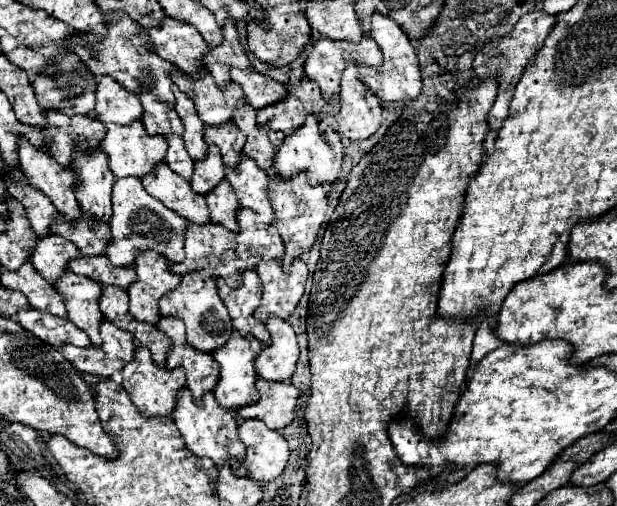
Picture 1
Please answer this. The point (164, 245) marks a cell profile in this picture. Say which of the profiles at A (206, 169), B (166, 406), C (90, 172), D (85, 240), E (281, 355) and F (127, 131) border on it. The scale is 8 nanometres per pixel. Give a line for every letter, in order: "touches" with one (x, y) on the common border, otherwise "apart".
A: apart
B: apart
C: touches (111, 201)
D: touches (109, 239)
E: apart
F: touches (129, 176)

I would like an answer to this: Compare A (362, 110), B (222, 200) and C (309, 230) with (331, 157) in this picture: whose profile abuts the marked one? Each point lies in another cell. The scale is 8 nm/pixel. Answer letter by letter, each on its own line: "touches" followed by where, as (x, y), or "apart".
A: touches (336, 132)
B: apart
C: touches (295, 175)

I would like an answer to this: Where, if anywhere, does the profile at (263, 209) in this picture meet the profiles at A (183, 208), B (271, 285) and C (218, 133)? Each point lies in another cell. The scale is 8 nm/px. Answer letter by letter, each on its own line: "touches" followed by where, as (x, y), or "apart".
A: apart
B: apart
C: touches (237, 165)

